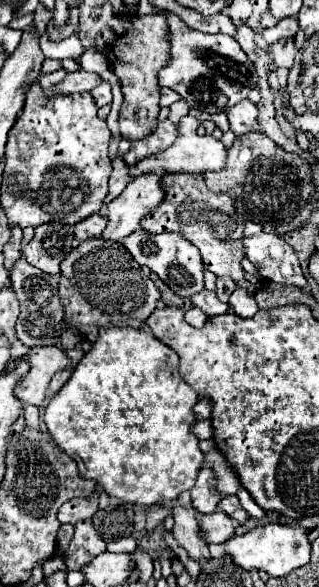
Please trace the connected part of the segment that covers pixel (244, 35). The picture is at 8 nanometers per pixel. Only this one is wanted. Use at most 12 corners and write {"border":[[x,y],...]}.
{"border":[[247,25],[237,27],[237,43],[243,51],[257,47],[257,35]]}

